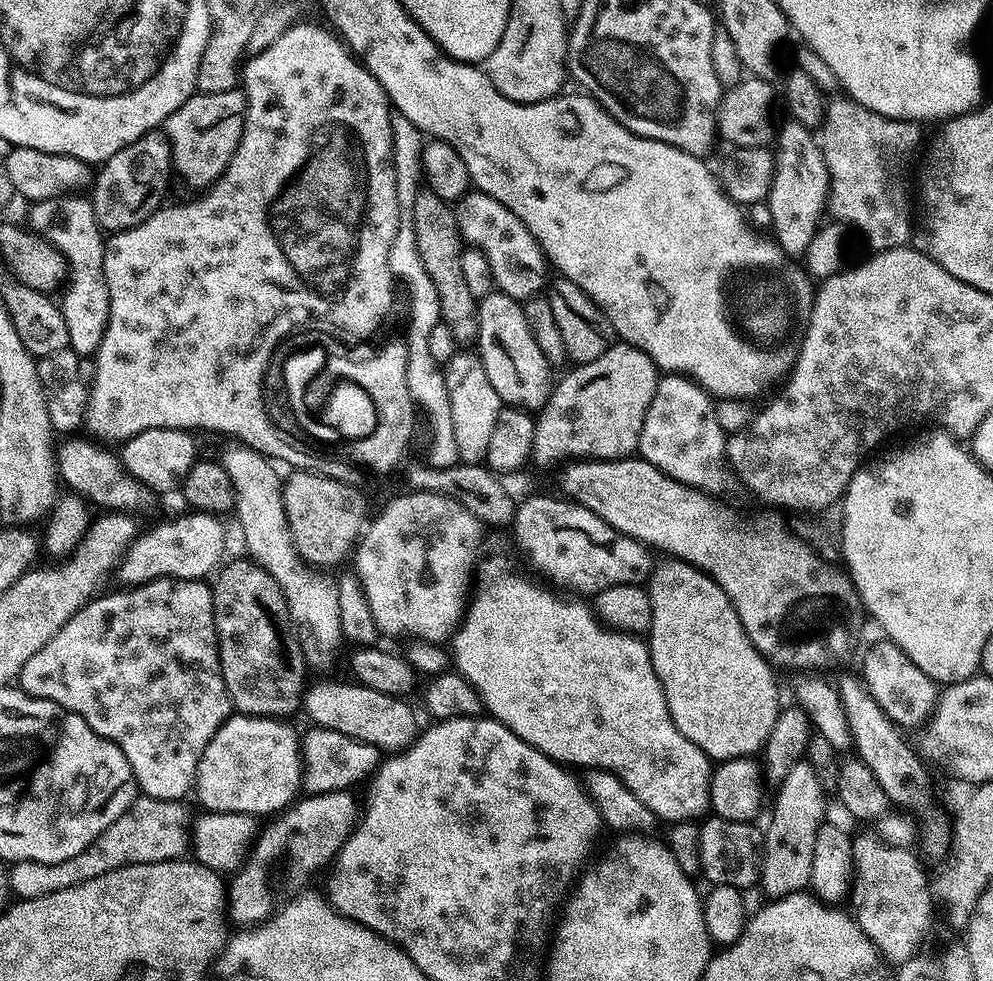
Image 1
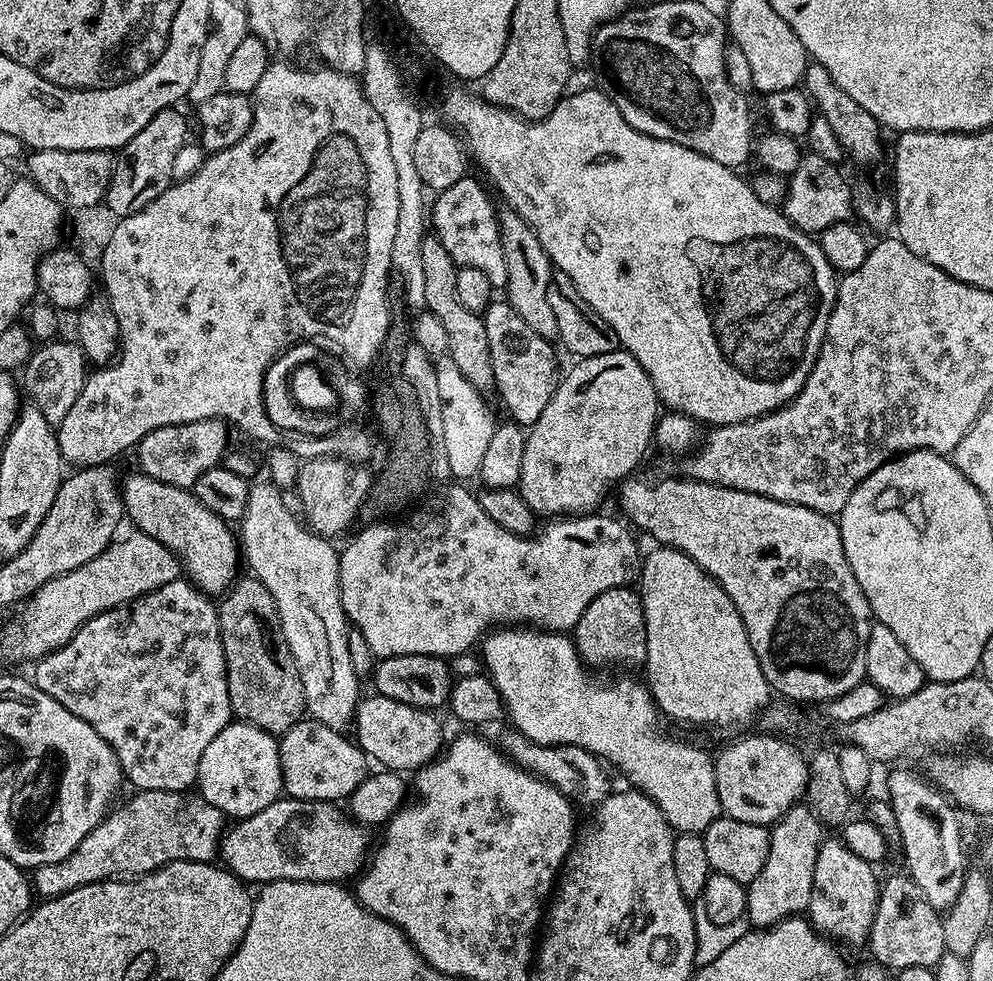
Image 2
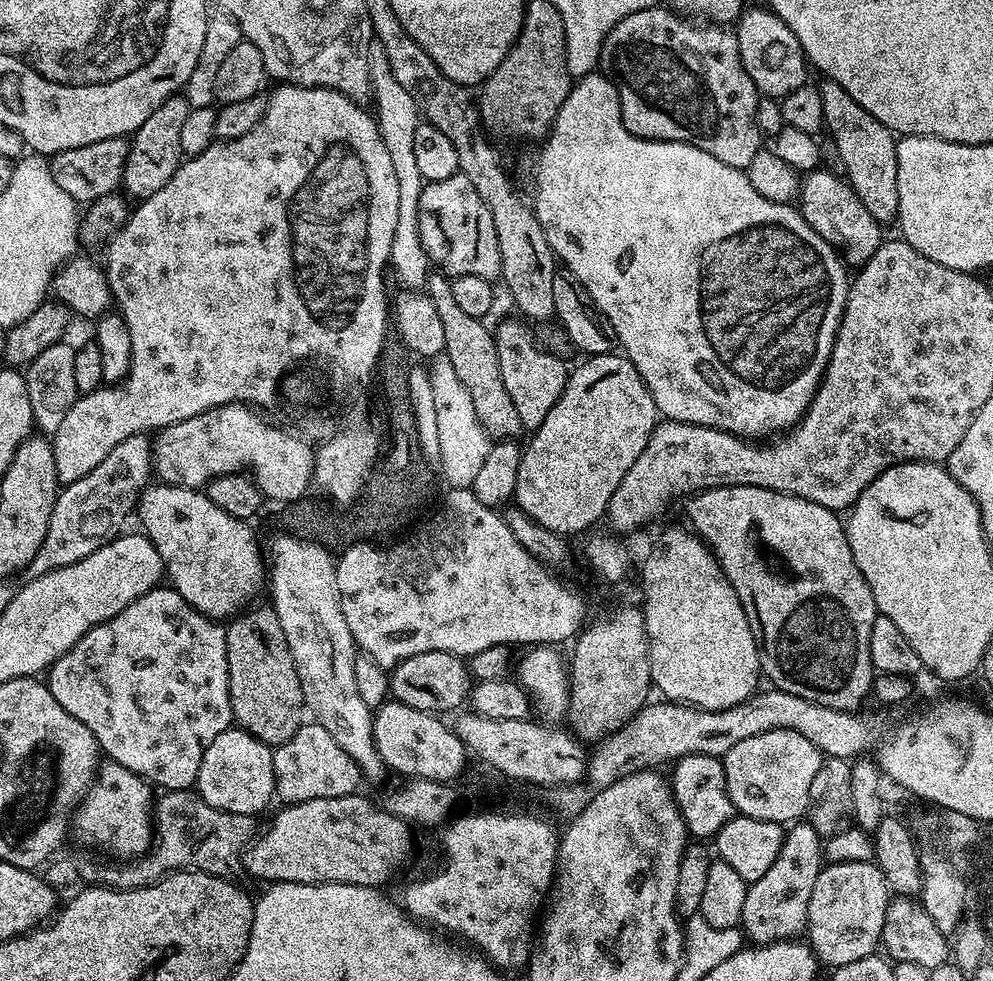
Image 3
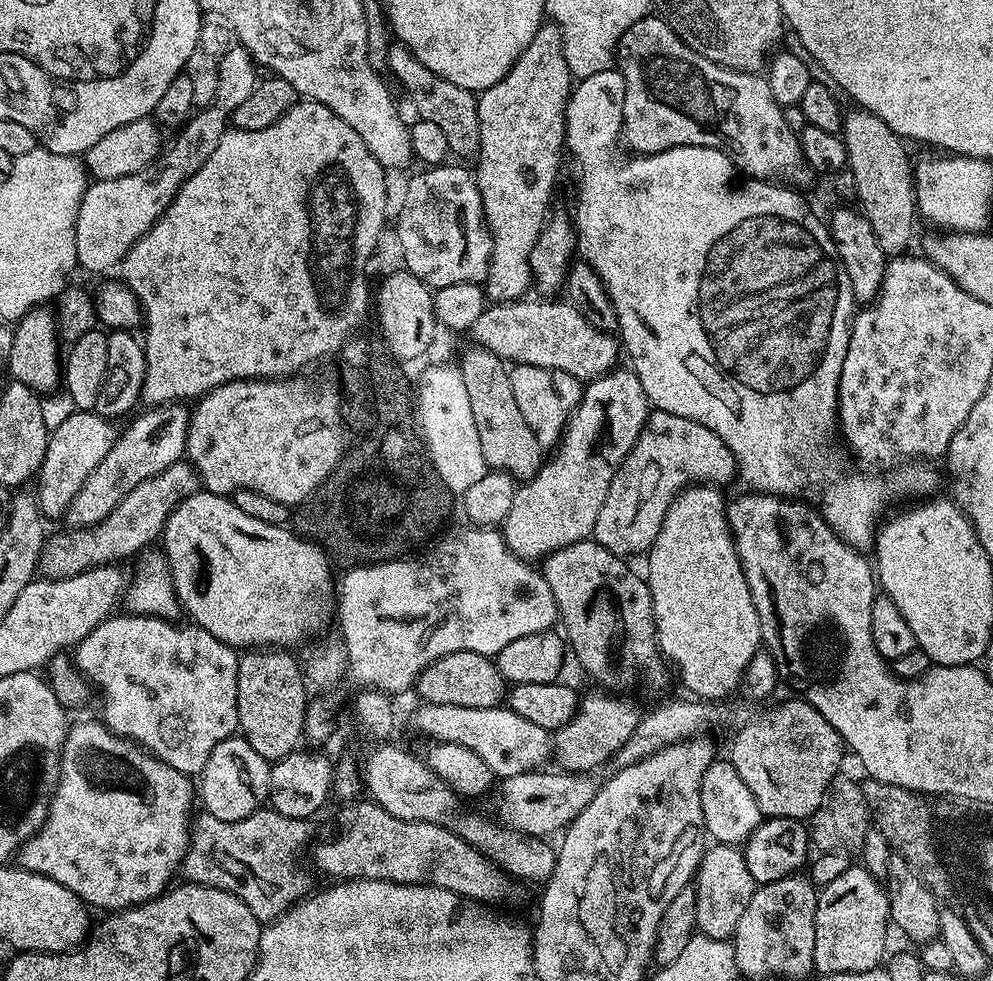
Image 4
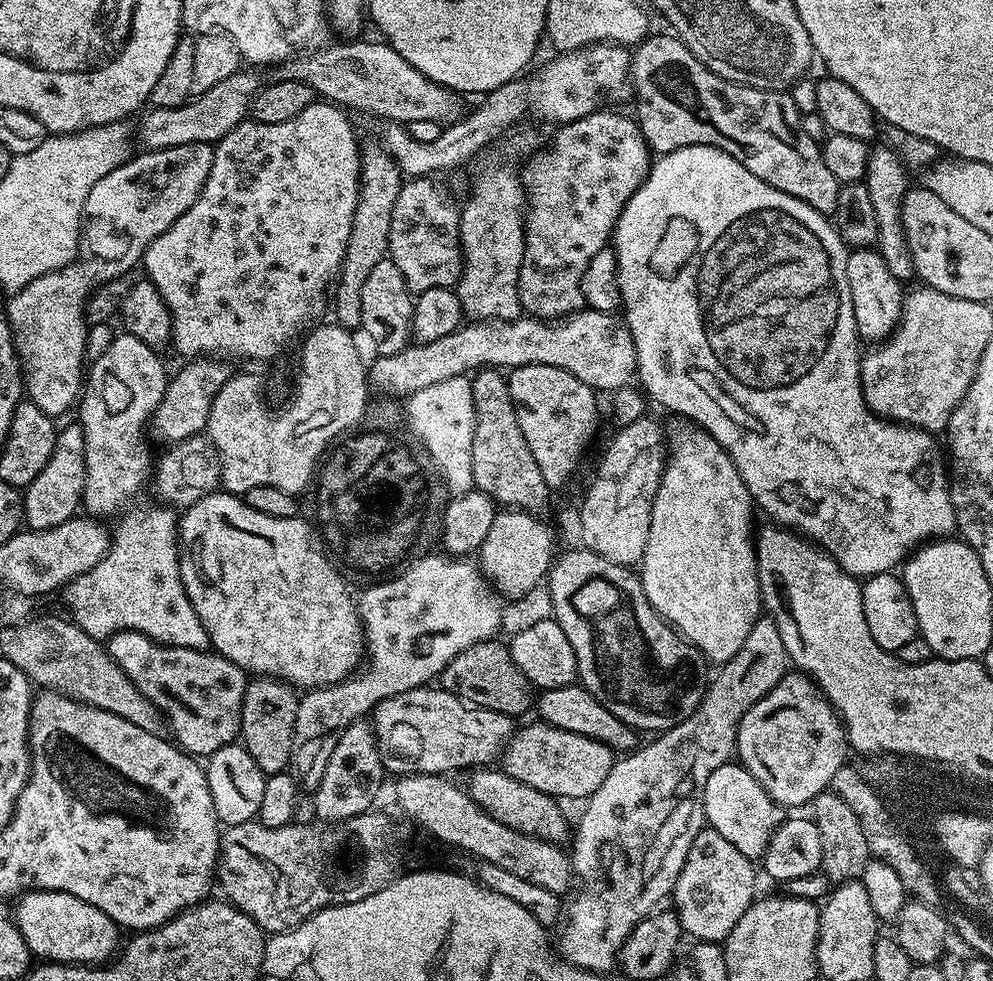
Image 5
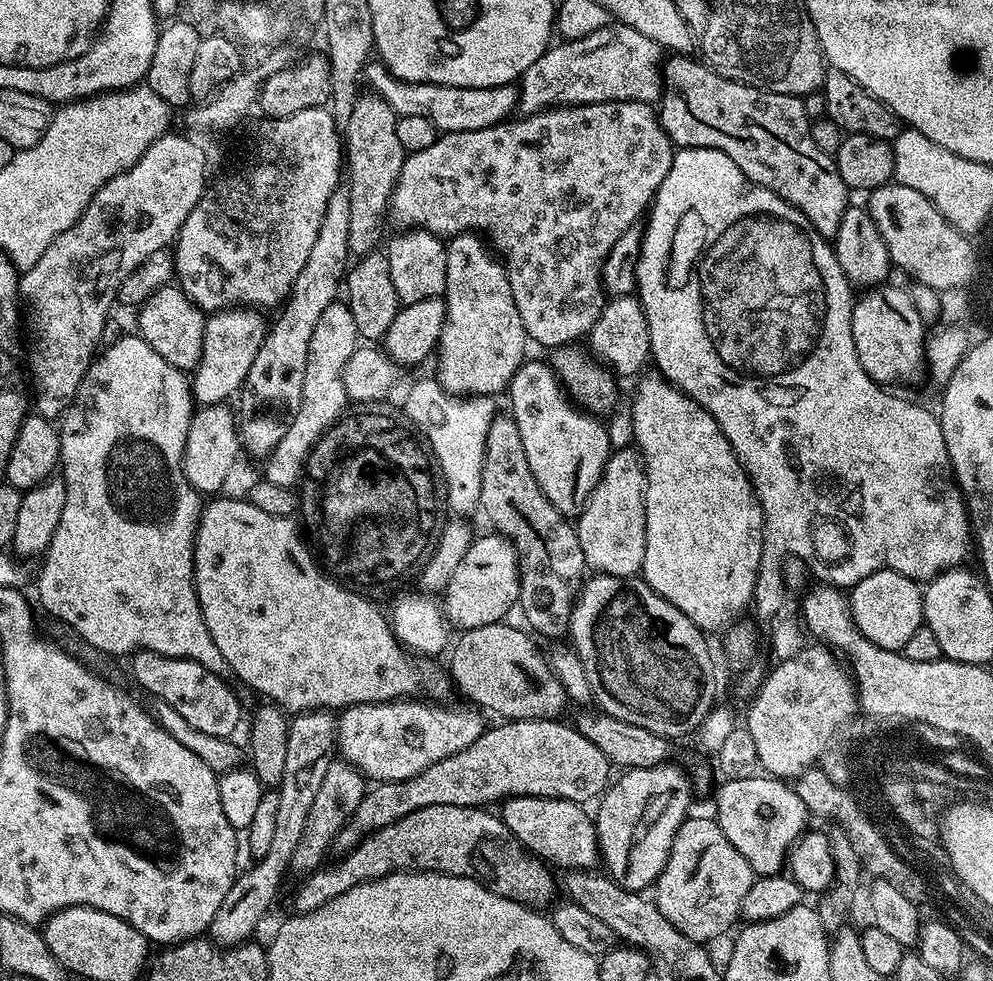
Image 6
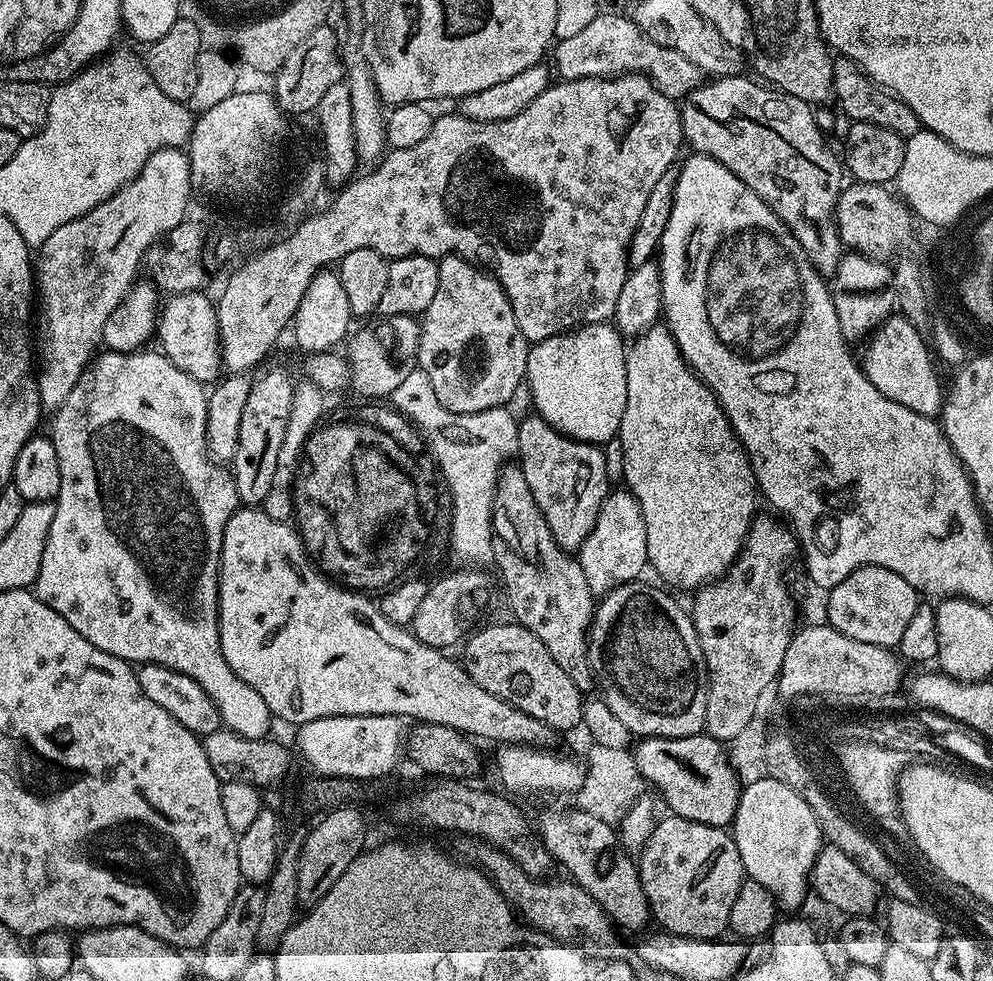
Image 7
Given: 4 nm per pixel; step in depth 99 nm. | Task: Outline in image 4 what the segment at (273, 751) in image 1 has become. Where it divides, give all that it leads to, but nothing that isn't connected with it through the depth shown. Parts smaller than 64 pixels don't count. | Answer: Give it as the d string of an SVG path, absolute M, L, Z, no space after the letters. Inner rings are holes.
M243 738L218 742L218 746L214 746L214 754L206 758L206 766L198 777L199 803L200 800L204 803L203 811L226 822L246 818L265 807L271 773L269 761L264 760L262 754L254 751L254 746L250 746Z

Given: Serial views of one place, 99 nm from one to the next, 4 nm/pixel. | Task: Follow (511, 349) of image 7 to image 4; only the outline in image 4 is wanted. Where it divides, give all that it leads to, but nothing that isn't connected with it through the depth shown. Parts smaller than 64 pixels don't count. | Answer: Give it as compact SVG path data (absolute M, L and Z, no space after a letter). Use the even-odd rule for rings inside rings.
M545 22L541 24L538 34L530 38L530 46L522 50L518 62L514 62L511 70L498 82L494 82L494 86L476 96L480 151L475 161L474 179L482 198L484 221L492 235L492 257L486 281L486 296L489 301L519 300L527 297L533 287L530 254L546 223L552 187L560 176L560 152L562 156L566 148L564 112L568 109L573 87L574 77L566 66L562 30L557 24Z

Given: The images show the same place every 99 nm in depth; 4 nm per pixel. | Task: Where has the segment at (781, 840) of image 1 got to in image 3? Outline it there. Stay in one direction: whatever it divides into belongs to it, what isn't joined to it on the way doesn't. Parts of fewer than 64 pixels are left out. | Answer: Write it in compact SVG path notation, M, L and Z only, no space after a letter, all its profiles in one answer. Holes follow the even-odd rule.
M796 822L784 833L784 845L770 870L762 874L762 878L751 881L746 894L746 902L742 902L742 932L748 936L753 945L777 944L779 940L791 940L799 937L808 926L808 903L810 890L814 882L818 882L818 874L822 867L822 839L807 822Z

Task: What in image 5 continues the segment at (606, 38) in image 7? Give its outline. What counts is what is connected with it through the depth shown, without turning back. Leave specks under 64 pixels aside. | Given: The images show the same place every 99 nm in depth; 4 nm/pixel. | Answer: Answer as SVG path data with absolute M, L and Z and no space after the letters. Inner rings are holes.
M607 42L592 44L589 48L562 52L553 57L533 76L521 75L487 93L473 112L471 109L456 123L447 125L440 131L438 138L434 138L434 142L418 142L418 138L414 138L405 125L385 123L383 149L405 177L432 178L437 175L435 172L448 172L451 168L460 167L471 156L478 155L491 140L499 141L505 134L511 133L517 127L515 124L527 116L545 120L551 126L569 124L597 111L601 107L600 99L604 92L612 96L629 95L632 57L625 45Z

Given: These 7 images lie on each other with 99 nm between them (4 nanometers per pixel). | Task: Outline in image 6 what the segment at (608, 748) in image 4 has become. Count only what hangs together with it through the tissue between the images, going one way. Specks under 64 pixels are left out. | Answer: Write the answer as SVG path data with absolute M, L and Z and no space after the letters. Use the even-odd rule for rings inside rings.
M504 720L500 722L497 728L492 726L485 727L484 732L478 738L478 742L474 742L470 746L466 746L466 750L462 750L458 754L454 754L450 758L442 758L442 762L434 762L426 770L422 770L417 776L411 776L405 780L389 780L387 782L377 783L375 786L369 787L364 793L362 802L358 802L358 808L354 810L354 814L342 826L340 833L336 835L334 843L337 853L343 854L349 852L350 849L356 847L361 840L370 832L376 832L382 826L386 826L390 822L394 822L398 818L402 818L406 814L414 814L414 810L422 810L426 806L462 806L463 808L479 808L481 806L492 806L497 802L503 802L509 796L545 796L546 798L558 798L559 800L575 800L577 802L588 802L593 798L599 797L601 793L609 787L610 779L608 780L608 771L610 765L606 754L602 754L602 750L598 750L598 746L594 746L594 742L590 742L590 738L586 738L575 728L571 723L560 724L556 720Z

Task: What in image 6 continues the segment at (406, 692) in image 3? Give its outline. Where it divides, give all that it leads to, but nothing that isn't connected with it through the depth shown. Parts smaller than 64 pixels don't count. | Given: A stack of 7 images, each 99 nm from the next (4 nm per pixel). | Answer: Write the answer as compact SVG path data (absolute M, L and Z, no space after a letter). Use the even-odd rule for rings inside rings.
M508 623L478 626L459 633L460 641L457 644L455 641L450 648L450 653L452 652L450 679L455 691L464 692L465 698L468 699L465 701L471 702L477 709L489 708L490 711L497 712L504 720L556 720L564 704L569 703L562 682L552 673L547 655L536 649L535 642L537 641L523 627L515 628Z

